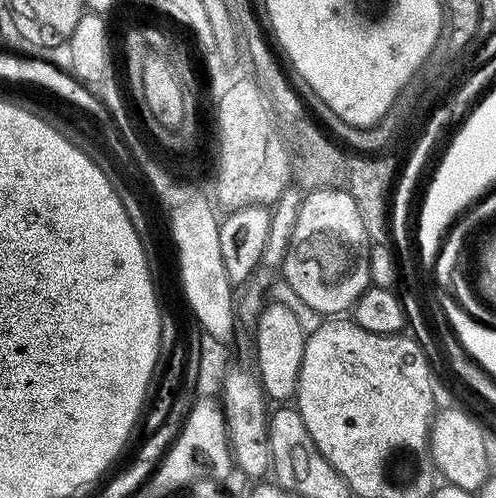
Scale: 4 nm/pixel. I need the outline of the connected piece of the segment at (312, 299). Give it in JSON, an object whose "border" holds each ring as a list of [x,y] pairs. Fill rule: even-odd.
{"border":[[[315,188],[311,191],[307,191],[302,197],[302,204],[299,206],[298,217],[296,218],[296,226],[292,230],[292,238],[290,239],[290,245],[288,250],[284,254],[284,258],[280,262],[280,272],[281,279],[286,280],[289,286],[292,286],[293,290],[301,297],[302,301],[306,302],[308,306],[312,306],[312,309],[322,313],[323,317],[334,318],[342,312],[345,308],[351,309],[356,301],[361,297],[362,293],[366,291],[367,288],[371,287],[370,278],[370,250],[372,247],[372,233],[369,228],[367,228],[364,218],[362,217],[362,211],[360,206],[356,206],[356,202],[352,197],[350,197],[349,192],[341,188]]]}

